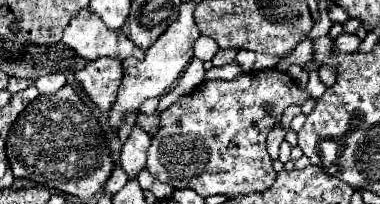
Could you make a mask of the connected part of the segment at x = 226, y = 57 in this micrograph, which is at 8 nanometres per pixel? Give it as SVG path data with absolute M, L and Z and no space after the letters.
M234 48L220 50L220 52L212 58L212 64L214 64L214 66L224 66L224 64L230 64L230 62L234 62L234 60L236 60L236 54L238 54L238 50L234 50Z

